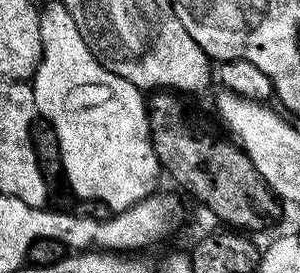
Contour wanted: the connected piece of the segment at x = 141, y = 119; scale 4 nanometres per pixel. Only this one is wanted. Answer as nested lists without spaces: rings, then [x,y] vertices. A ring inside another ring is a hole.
[[[69,18],[41,23],[43,57],[30,81],[36,113],[53,126],[59,139],[61,169],[79,200],[100,199],[116,213],[133,207],[156,191],[161,169],[151,145],[151,127],[147,121],[144,93],[127,80],[112,76],[95,59],[85,38]]]

